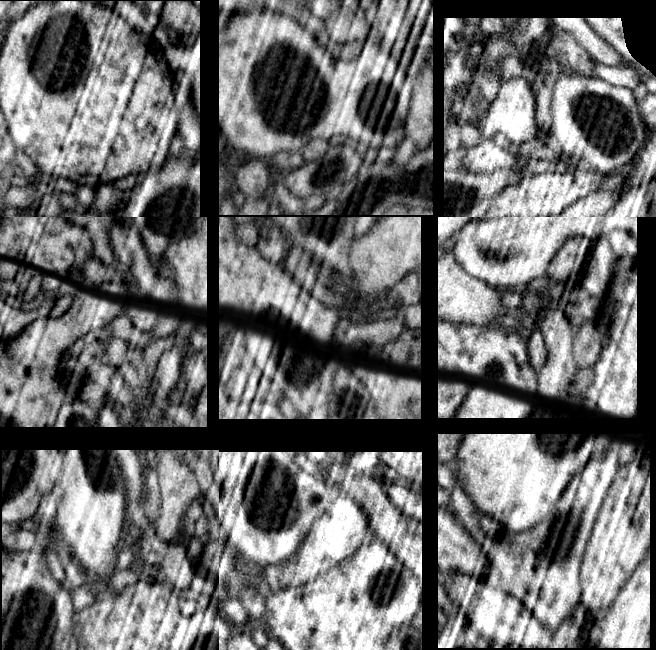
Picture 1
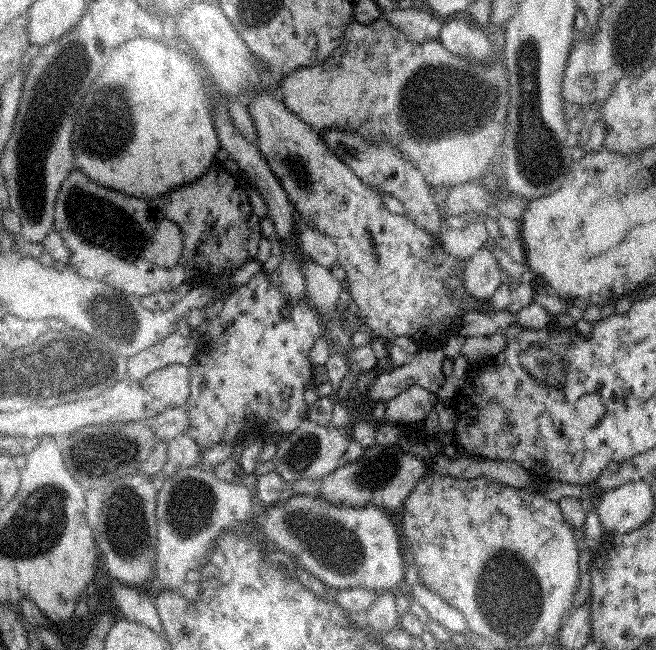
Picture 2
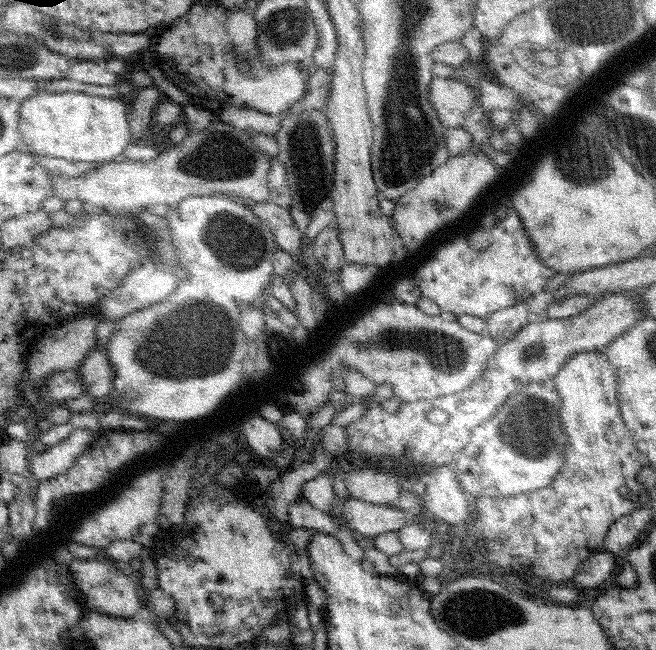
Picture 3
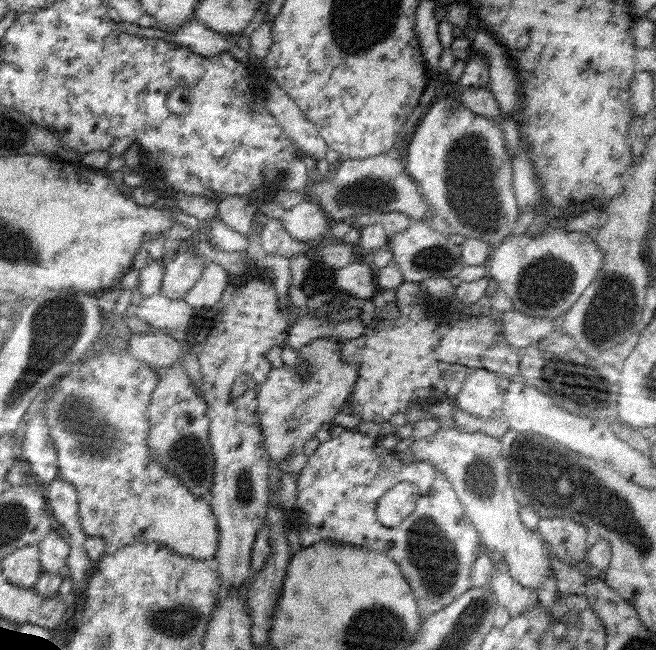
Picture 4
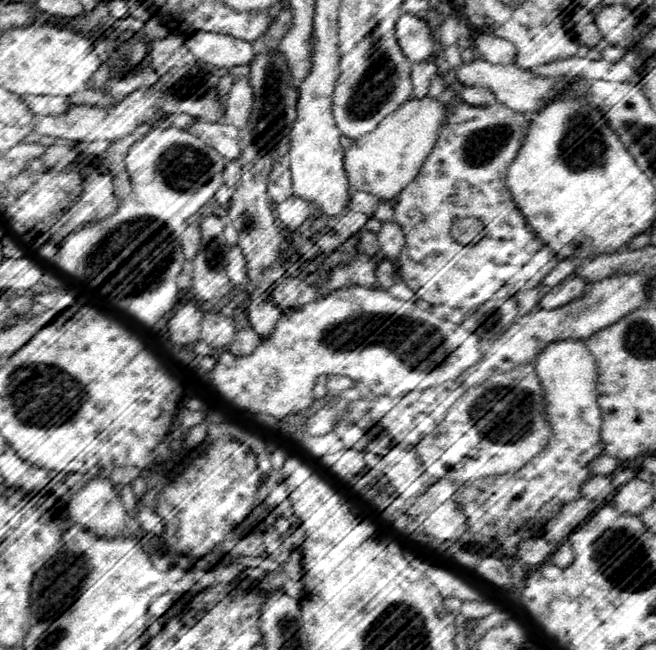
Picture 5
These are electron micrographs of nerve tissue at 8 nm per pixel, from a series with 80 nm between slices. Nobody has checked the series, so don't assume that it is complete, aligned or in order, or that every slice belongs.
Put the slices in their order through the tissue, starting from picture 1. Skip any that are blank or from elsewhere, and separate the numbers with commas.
1, 5, 3, 4, 2

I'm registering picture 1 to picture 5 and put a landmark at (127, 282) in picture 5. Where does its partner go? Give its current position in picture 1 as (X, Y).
(265, 103)

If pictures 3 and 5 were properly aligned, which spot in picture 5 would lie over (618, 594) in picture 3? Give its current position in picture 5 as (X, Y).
(557, 580)

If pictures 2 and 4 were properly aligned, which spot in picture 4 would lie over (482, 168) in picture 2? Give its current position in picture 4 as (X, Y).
(106, 355)

